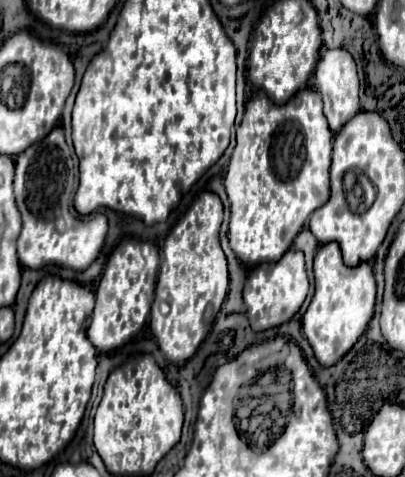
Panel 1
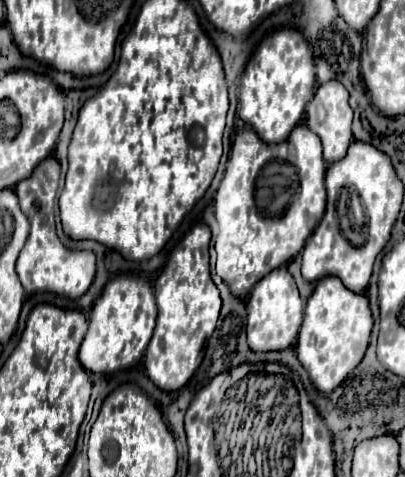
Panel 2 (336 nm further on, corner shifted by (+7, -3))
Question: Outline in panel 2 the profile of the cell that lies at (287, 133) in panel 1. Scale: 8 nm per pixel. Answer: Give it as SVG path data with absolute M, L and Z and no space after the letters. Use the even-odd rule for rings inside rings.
M305 124L295 126L281 144L265 144L253 128L245 128L235 136L225 176L215 194L215 216L219 222L219 236L215 242L217 274L229 284L235 296L247 298L251 288L265 274L285 266L289 258L299 254L325 212L325 170L327 164L321 156L321 140L317 140L317 134Z

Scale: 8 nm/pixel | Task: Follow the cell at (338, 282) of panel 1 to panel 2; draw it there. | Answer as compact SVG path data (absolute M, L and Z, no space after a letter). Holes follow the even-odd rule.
M323 276L317 280L315 290L307 300L303 326L297 338L297 358L309 372L309 378L317 390L325 394L333 392L361 362L369 344L371 328L373 318L365 294L347 290L337 276Z

